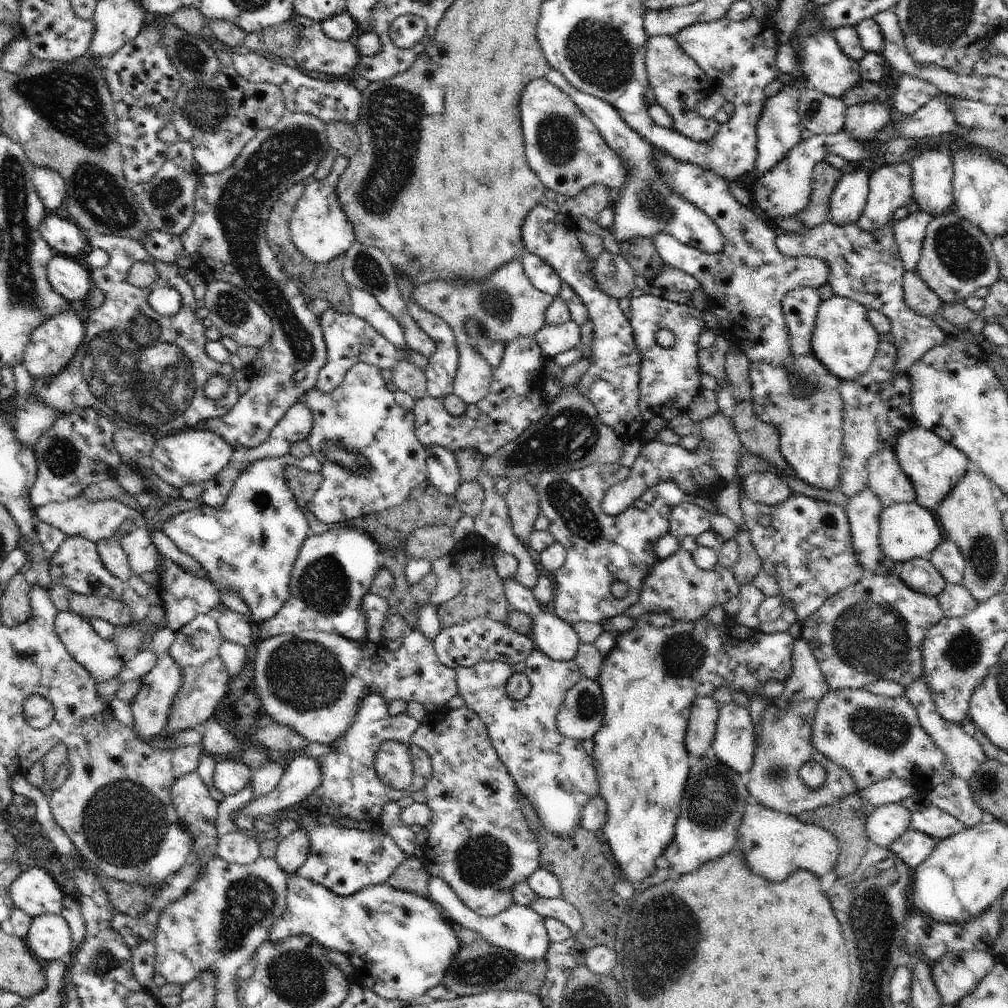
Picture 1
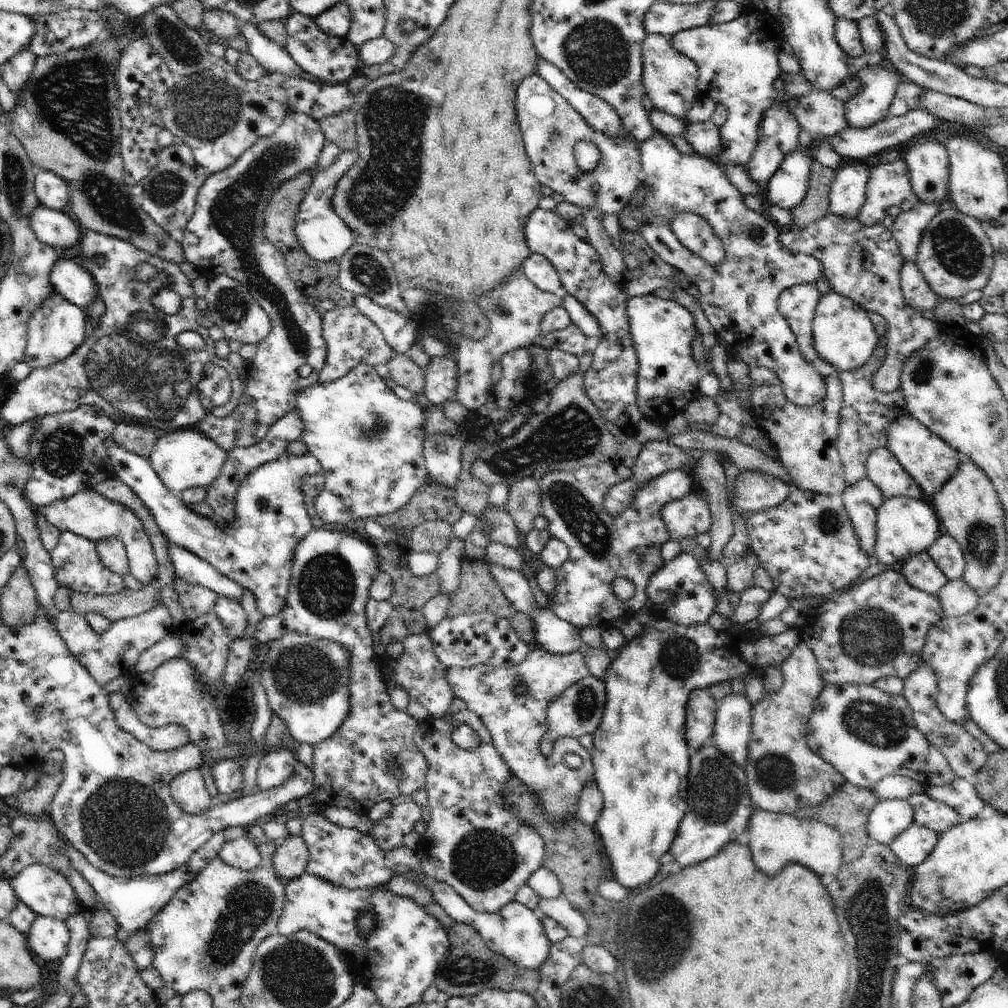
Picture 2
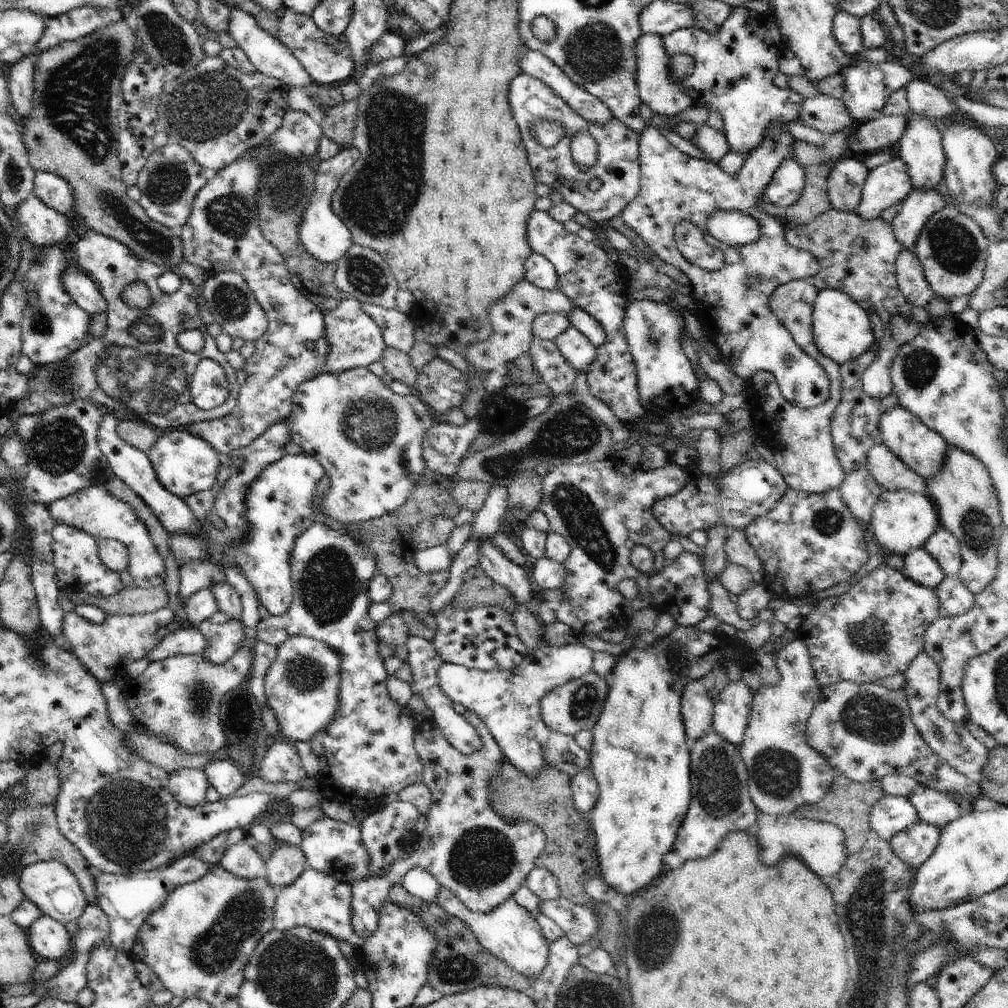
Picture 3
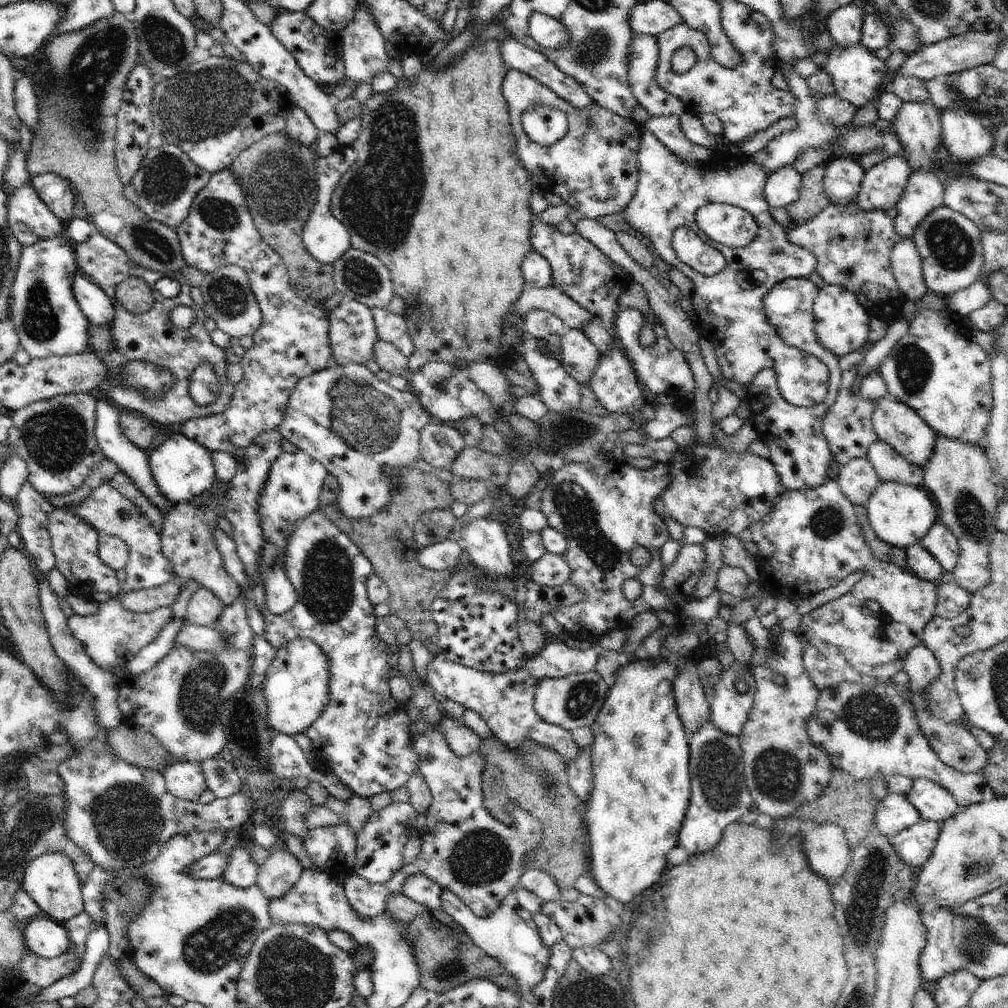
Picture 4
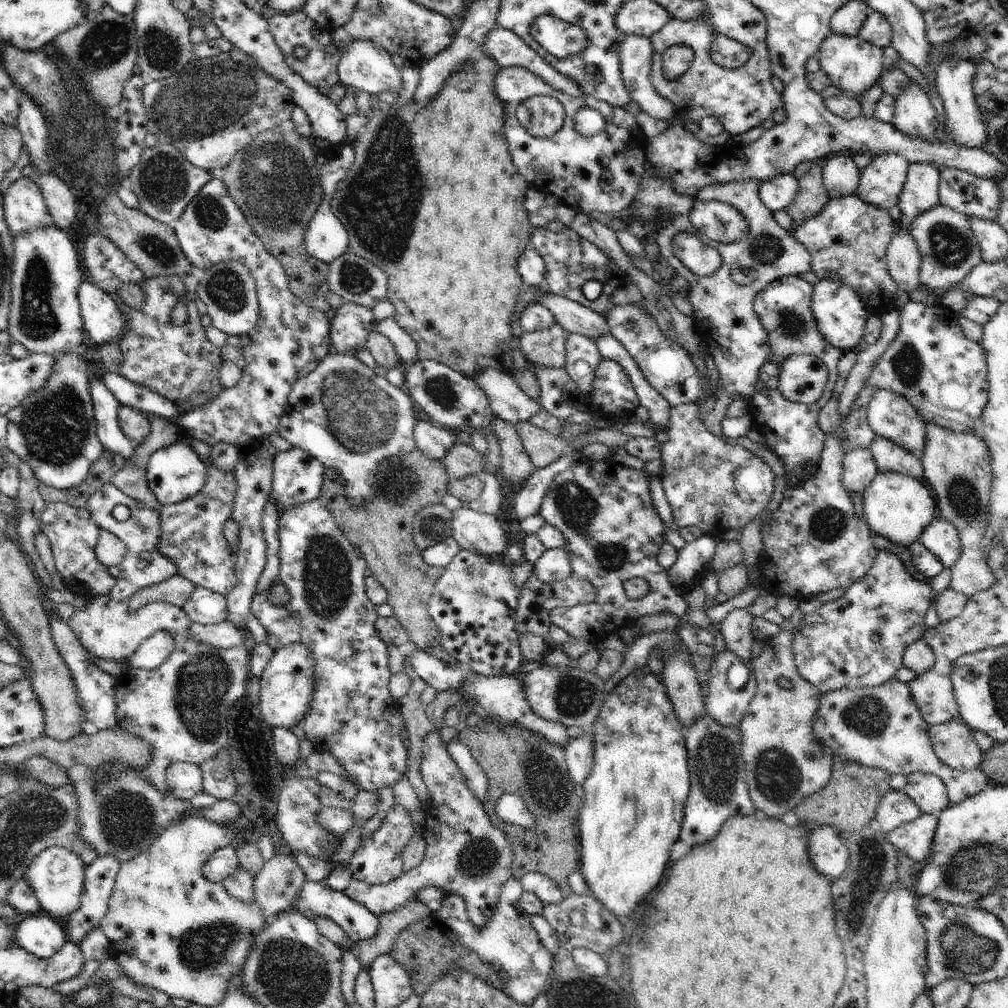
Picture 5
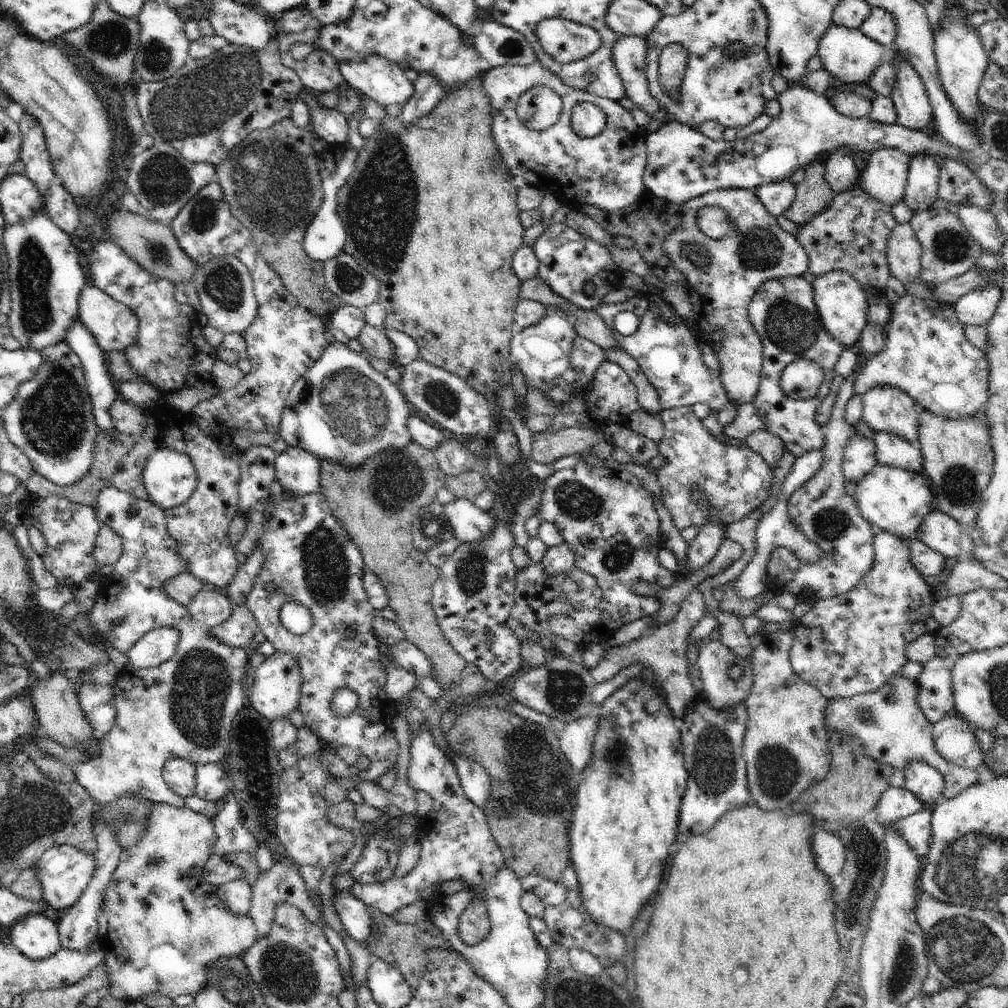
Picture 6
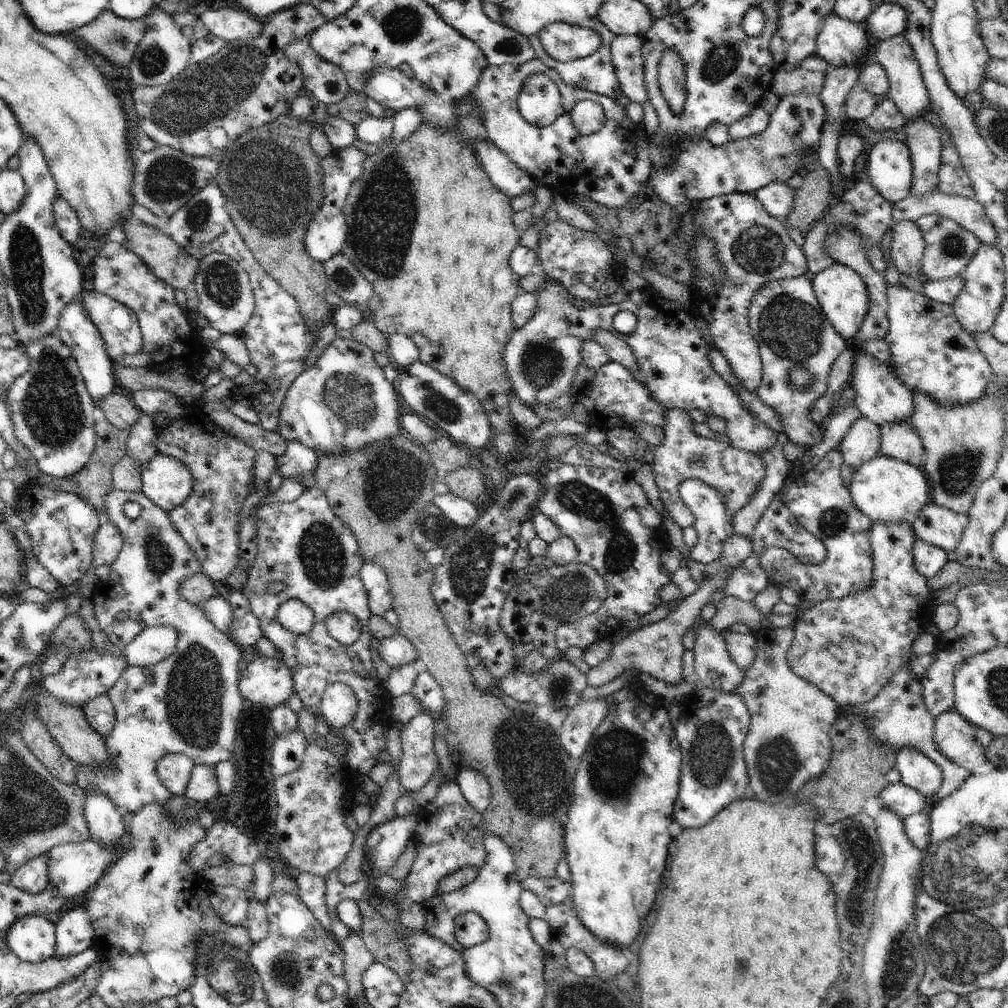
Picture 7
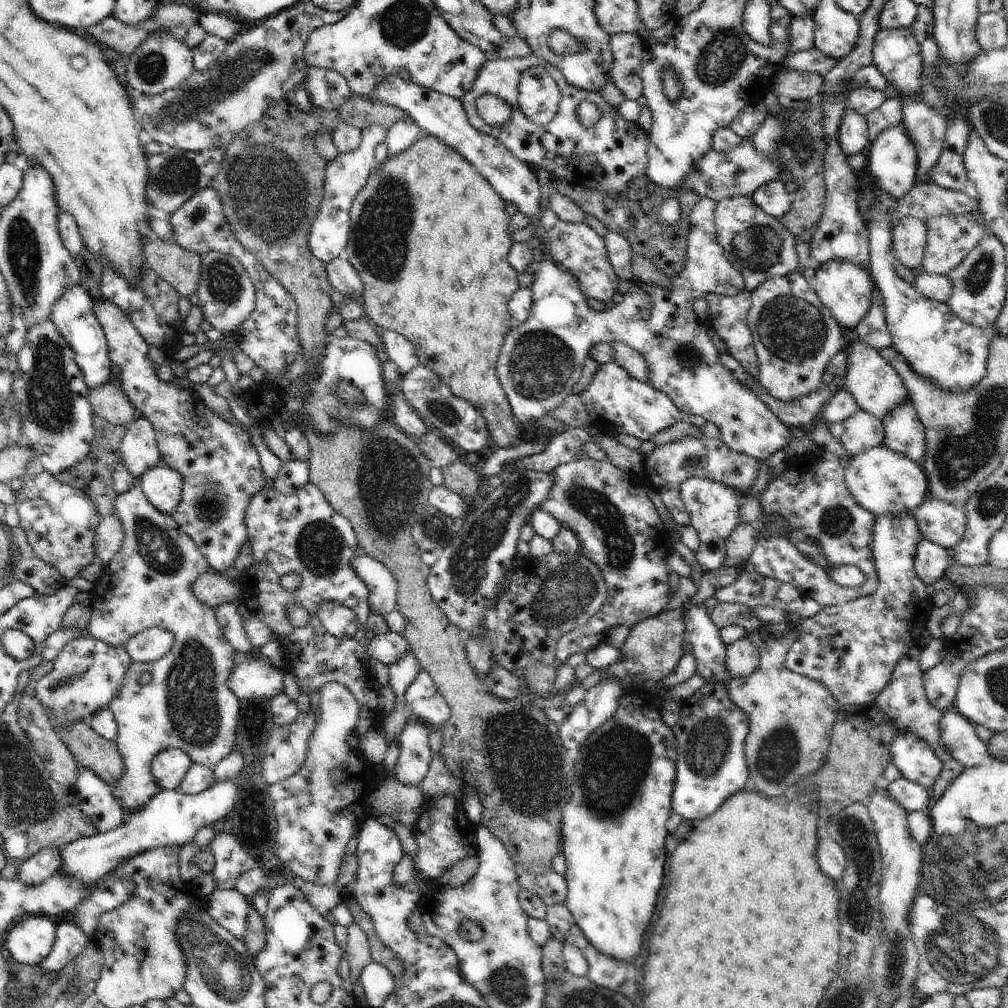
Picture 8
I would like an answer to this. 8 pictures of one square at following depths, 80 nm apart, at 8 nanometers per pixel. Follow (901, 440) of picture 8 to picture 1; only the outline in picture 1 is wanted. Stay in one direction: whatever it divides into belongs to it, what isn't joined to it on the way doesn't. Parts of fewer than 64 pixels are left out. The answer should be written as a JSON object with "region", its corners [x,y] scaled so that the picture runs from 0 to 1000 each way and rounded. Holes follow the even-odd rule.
{"region":[[[873,447],[862,456],[860,482],[872,494],[876,506],[889,499],[904,499],[909,489],[903,475],[896,469],[889,448]]]}

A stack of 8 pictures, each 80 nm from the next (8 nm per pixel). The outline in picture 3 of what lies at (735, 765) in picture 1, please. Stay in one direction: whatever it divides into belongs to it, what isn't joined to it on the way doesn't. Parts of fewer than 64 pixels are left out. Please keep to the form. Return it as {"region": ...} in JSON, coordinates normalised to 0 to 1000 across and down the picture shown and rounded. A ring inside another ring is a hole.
{"region":[[[737,674],[729,678],[723,677],[707,700],[705,723],[717,735],[728,739],[732,746],[742,720],[747,688]]]}

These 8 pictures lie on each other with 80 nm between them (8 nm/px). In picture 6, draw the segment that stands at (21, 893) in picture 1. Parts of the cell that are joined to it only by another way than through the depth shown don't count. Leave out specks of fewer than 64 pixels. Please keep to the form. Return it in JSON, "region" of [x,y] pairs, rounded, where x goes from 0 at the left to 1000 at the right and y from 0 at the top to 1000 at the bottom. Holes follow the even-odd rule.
{"region":[[[54,838],[42,846],[37,860],[37,870],[42,880],[43,893],[56,905],[70,902],[85,883],[93,864],[96,863],[94,847],[88,848],[71,838]]]}

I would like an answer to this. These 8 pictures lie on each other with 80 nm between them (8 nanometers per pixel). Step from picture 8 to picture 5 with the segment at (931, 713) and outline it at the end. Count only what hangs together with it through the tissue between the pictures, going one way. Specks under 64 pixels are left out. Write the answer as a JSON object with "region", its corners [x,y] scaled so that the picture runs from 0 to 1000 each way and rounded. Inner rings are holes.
{"region":[[[889,672],[870,682],[834,683],[817,688],[813,691],[812,704],[807,714],[808,732],[826,752],[832,751],[835,755],[842,755],[863,763],[877,763],[884,769],[887,767],[895,767],[899,770],[909,766],[925,767],[938,778],[939,789],[944,799],[971,789],[980,778],[976,765],[973,763],[953,765],[935,756],[927,746],[921,723],[922,718],[913,708],[901,678],[893,677]]]}

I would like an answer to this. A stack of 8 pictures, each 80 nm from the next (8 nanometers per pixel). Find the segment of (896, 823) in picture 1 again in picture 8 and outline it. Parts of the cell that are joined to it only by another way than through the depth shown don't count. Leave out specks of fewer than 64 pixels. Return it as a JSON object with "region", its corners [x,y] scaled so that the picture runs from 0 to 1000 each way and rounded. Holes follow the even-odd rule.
{"region":[[[893,771],[891,774],[885,775],[878,783],[902,807],[905,805],[921,807],[923,805],[924,787],[914,778]]]}

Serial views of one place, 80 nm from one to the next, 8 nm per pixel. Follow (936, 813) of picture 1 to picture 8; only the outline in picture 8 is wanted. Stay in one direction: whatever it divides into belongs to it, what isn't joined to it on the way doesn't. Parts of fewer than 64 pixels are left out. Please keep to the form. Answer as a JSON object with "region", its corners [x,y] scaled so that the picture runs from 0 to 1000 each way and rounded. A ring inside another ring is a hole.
{"region":[[[889,726],[883,748],[884,756],[899,774],[914,778],[922,785],[928,779],[935,757],[919,735],[905,727]]]}

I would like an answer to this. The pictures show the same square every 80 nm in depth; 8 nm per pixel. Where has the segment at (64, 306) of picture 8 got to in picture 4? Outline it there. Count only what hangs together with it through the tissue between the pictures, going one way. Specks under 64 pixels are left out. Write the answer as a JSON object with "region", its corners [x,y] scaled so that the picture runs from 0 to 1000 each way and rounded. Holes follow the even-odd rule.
{"region":[[[97,395],[95,405],[94,434],[101,448],[105,454],[116,460],[119,469],[123,469],[131,477],[131,480],[145,494],[148,494],[148,497],[154,500],[157,506],[160,506],[163,514],[177,499],[163,493],[160,489],[148,463],[148,449],[137,444],[132,438],[129,438],[128,435],[125,435],[118,422],[119,406],[116,406],[111,399]]]}

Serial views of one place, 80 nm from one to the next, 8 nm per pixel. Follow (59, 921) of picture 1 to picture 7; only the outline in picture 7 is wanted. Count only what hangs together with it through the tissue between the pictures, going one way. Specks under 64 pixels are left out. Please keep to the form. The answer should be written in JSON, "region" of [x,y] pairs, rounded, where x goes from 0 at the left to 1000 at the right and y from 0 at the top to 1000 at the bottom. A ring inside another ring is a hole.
{"region":[[[32,907],[19,911],[6,925],[6,937],[9,941],[23,953],[39,955],[55,945],[57,937],[55,917],[44,910],[44,907]]]}

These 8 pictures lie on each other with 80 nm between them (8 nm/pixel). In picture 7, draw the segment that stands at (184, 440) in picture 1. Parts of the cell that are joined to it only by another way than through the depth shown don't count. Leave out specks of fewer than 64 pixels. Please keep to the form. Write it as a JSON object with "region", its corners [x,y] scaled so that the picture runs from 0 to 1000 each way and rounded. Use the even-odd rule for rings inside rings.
{"region":[[[157,449],[140,468],[140,487],[166,509],[179,502],[191,485],[191,470],[178,454]]]}

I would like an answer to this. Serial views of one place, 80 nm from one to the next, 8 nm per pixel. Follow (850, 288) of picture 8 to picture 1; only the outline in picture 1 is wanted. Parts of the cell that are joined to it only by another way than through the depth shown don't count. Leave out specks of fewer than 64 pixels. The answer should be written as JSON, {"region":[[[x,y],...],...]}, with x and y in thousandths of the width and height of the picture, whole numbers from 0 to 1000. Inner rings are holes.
{"region":[[[841,295],[820,297],[813,304],[805,342],[808,353],[835,378],[851,377],[863,365],[876,333],[860,314],[860,306]]]}

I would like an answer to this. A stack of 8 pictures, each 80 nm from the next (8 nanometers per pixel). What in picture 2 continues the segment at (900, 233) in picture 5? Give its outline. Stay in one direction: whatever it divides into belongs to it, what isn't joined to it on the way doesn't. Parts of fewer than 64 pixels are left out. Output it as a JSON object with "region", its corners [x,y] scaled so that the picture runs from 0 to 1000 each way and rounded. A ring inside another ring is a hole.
{"region":[[[905,259],[897,260],[894,265],[893,284],[898,301],[913,312],[917,308],[927,308],[933,296],[923,286],[911,263]]]}

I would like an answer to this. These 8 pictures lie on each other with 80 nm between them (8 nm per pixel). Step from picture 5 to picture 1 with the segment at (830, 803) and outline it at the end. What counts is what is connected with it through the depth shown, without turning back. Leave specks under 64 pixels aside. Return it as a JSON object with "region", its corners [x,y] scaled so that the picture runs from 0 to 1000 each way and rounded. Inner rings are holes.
{"region":[[[847,787],[838,793],[835,793],[826,801],[813,801],[810,805],[800,805],[793,808],[790,812],[799,818],[808,818],[821,825],[824,825],[831,834],[832,848],[825,865],[835,871],[844,868],[853,857],[855,850],[859,847],[864,836],[860,830],[858,817],[860,812],[867,806],[867,801],[863,797],[856,795],[851,787]]]}

